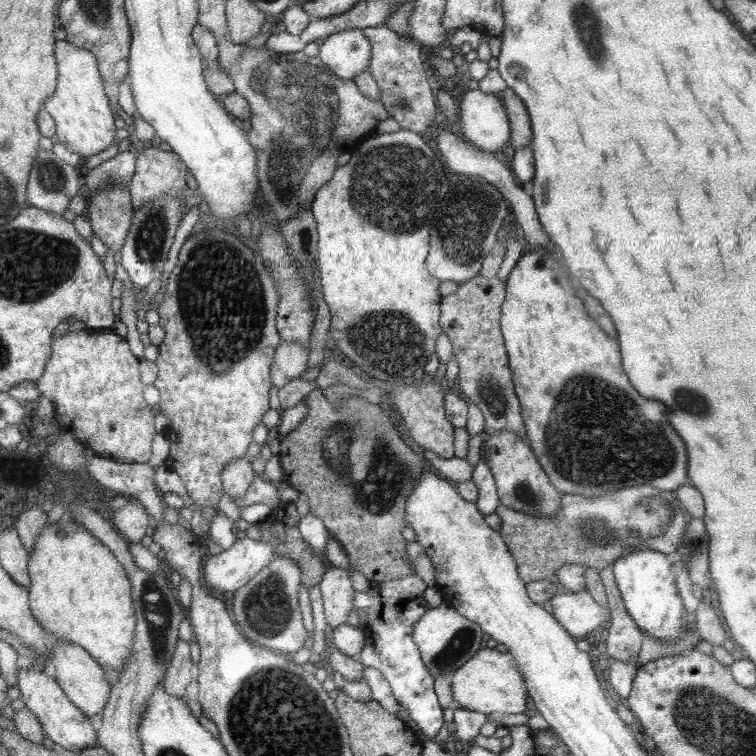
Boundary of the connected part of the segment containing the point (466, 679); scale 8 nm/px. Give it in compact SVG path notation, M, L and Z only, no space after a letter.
M483 645L475 656L449 677L454 705L464 710L490 715L491 712L521 714L525 710L525 682L515 668L515 659L507 652L501 653Z

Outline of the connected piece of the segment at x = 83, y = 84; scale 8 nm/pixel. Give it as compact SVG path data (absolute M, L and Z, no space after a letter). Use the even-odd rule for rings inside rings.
M57 40L57 90L44 104L54 120L57 140L83 161L91 154L105 150L115 136L113 114L103 94L103 80L97 72L96 57L92 51L73 46L65 40Z

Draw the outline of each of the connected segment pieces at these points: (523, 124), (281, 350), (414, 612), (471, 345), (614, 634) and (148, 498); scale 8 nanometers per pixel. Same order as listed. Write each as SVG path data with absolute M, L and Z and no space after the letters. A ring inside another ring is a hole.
M509 87L503 89L498 96L504 103L508 122L511 124L511 136L508 143L513 150L530 146L532 139L530 117L523 102Z
M283 342L277 346L276 360L272 366L273 386L278 389L287 382L295 380L305 370L307 364L307 351L298 345L289 345Z
M409 575L388 581L370 581L366 592L355 591L353 603L355 609L367 608L367 623L364 629L365 644L356 659L364 668L379 670L381 677L389 683L390 690L407 714L407 717L419 728L427 739L437 735L441 728L441 706L433 694L433 678L429 674L419 648L412 638L413 625L424 616L428 609L423 599L423 590L427 585L417 575Z
M478 275L458 285L457 290L446 295L441 301L440 324L443 334L447 335L453 347L452 356L458 365L459 389L469 402L476 404L484 420L484 430L499 432L509 430L525 438L523 415L519 414L519 405L515 393L515 384L511 379L508 366L508 352L501 334L501 305L507 282Z
M603 567L599 573L604 585L604 592L608 598L610 626L607 629L607 653L612 660L633 663L637 668L640 666L637 662L637 653L639 653L644 639L643 631L627 614L611 567Z
M94 456L85 460L84 472L103 489L115 491L115 494L137 498L146 513L154 520L164 520L161 512L165 504L153 482L154 468L141 463L123 463Z

